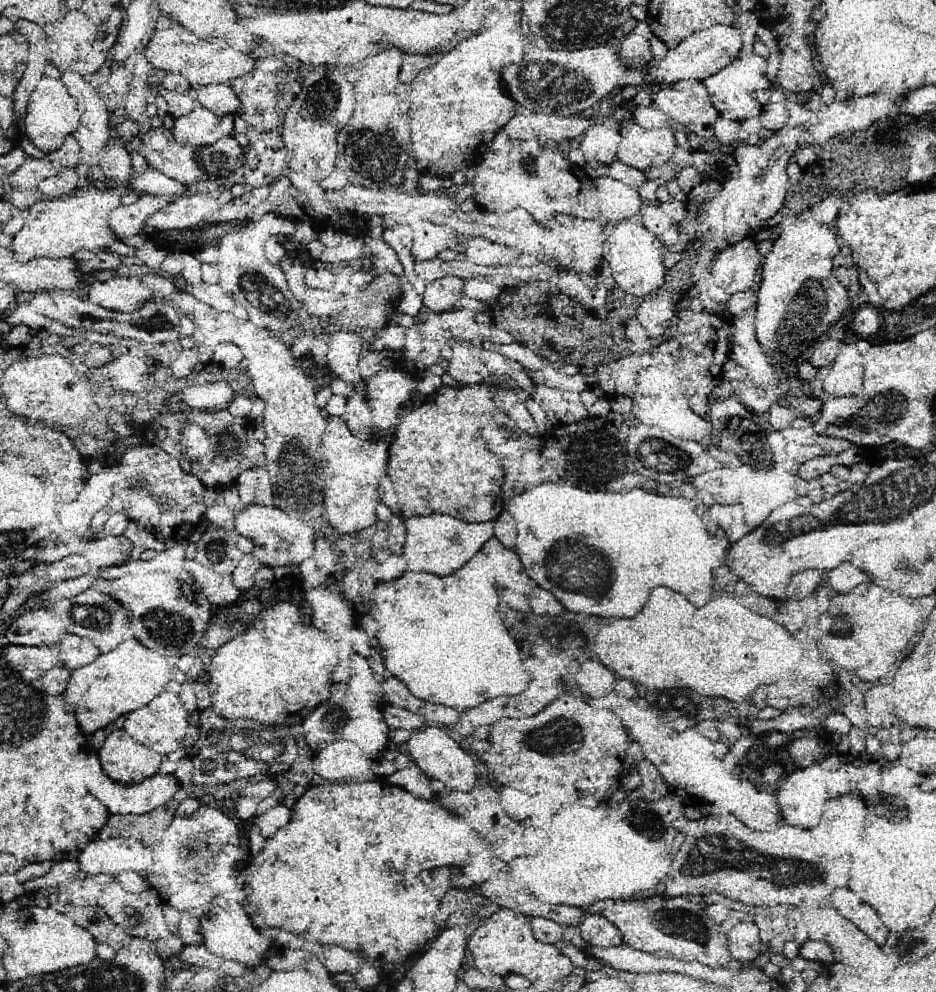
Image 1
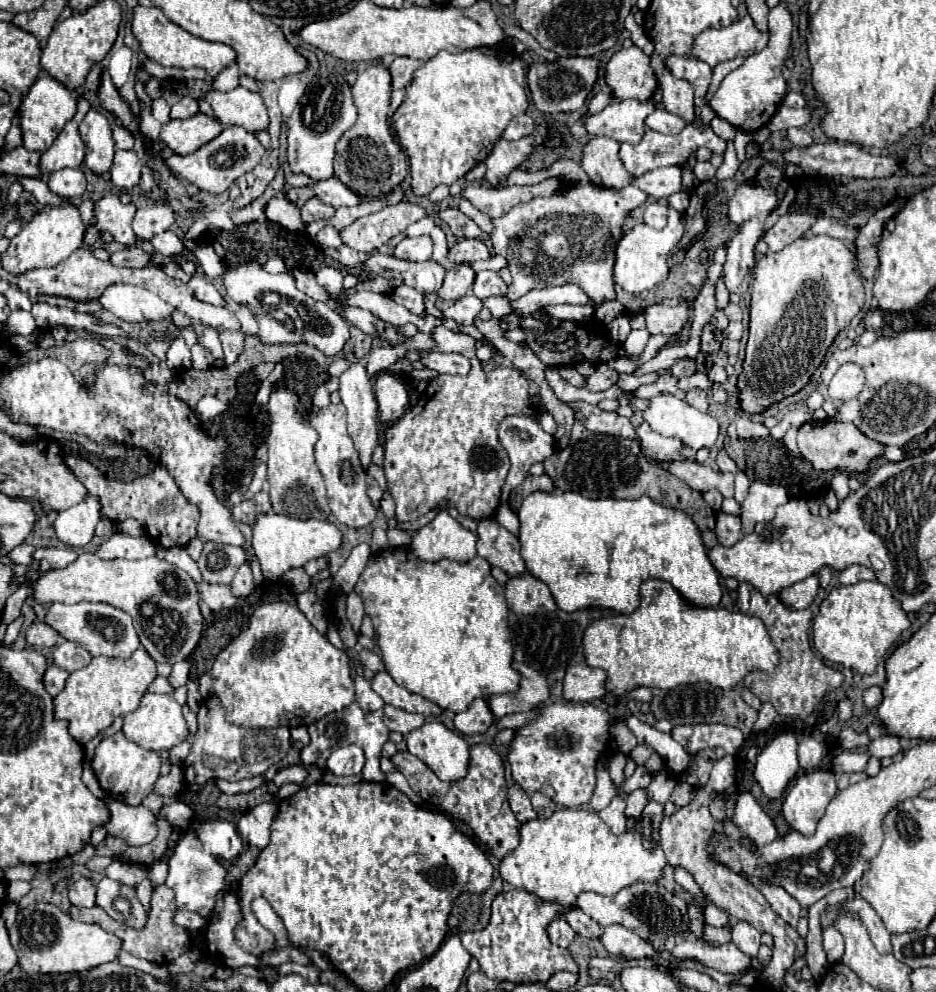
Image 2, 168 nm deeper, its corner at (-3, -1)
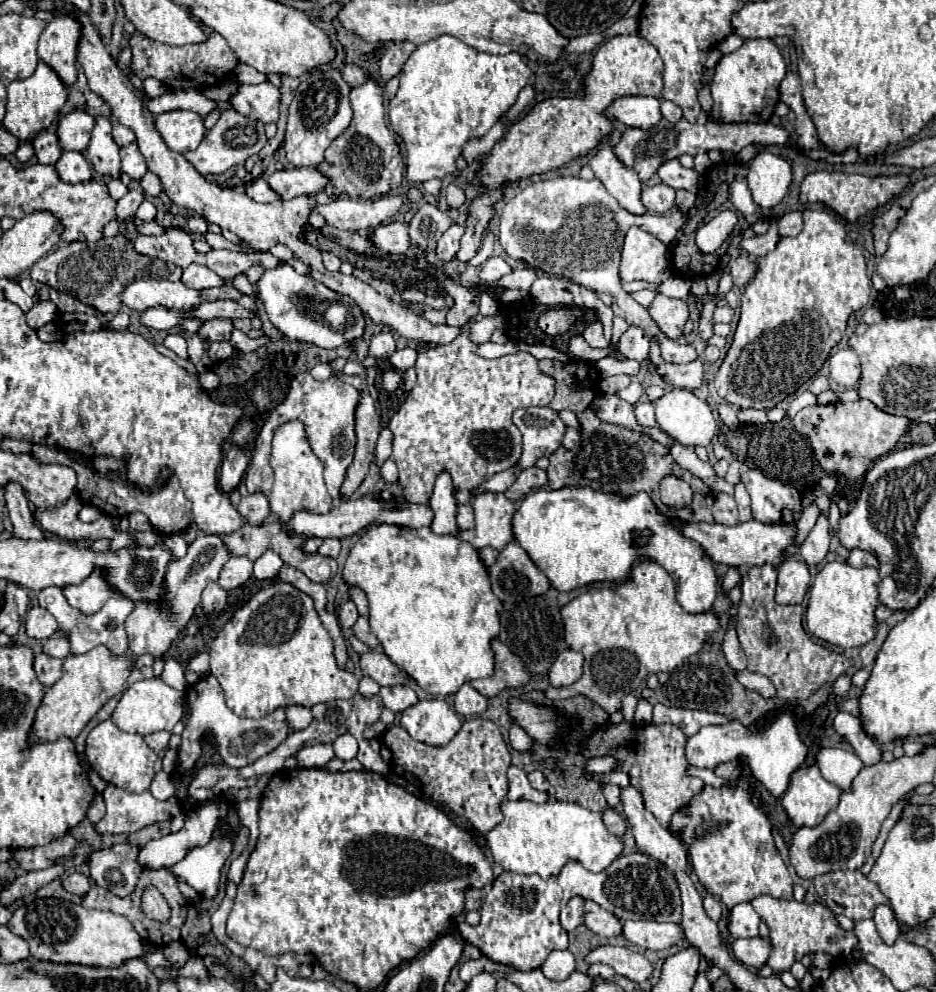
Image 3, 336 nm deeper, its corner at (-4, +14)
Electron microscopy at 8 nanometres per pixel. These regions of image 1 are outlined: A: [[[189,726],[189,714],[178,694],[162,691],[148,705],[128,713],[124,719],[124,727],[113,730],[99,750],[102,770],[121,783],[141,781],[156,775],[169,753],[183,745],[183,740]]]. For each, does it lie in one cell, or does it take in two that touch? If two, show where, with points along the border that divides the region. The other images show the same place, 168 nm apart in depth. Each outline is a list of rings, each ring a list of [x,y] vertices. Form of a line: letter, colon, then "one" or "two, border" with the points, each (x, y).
A: two, border (124, 726), (125, 730), (133, 738), (160, 752), (165, 757)

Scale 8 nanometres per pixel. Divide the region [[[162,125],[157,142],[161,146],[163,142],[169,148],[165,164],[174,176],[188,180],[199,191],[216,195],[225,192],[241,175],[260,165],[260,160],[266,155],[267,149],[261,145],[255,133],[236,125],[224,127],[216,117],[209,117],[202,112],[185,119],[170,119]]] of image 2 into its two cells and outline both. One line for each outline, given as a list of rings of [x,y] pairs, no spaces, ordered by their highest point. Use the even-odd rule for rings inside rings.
[[[202,112],[185,119],[170,119],[162,124],[159,134],[159,144],[162,143],[169,148],[169,154],[187,156],[193,154],[221,134],[224,126],[216,120],[216,117],[209,117]]]
[[[230,125],[224,127],[219,136],[201,146],[193,154],[187,156],[179,156],[179,154],[174,153],[167,154],[165,164],[174,176],[188,180],[189,183],[197,186],[199,191],[203,190],[217,195],[228,190],[241,175],[260,165],[259,162],[266,155],[266,151],[267,149],[261,145],[255,133],[249,133],[243,127]]]

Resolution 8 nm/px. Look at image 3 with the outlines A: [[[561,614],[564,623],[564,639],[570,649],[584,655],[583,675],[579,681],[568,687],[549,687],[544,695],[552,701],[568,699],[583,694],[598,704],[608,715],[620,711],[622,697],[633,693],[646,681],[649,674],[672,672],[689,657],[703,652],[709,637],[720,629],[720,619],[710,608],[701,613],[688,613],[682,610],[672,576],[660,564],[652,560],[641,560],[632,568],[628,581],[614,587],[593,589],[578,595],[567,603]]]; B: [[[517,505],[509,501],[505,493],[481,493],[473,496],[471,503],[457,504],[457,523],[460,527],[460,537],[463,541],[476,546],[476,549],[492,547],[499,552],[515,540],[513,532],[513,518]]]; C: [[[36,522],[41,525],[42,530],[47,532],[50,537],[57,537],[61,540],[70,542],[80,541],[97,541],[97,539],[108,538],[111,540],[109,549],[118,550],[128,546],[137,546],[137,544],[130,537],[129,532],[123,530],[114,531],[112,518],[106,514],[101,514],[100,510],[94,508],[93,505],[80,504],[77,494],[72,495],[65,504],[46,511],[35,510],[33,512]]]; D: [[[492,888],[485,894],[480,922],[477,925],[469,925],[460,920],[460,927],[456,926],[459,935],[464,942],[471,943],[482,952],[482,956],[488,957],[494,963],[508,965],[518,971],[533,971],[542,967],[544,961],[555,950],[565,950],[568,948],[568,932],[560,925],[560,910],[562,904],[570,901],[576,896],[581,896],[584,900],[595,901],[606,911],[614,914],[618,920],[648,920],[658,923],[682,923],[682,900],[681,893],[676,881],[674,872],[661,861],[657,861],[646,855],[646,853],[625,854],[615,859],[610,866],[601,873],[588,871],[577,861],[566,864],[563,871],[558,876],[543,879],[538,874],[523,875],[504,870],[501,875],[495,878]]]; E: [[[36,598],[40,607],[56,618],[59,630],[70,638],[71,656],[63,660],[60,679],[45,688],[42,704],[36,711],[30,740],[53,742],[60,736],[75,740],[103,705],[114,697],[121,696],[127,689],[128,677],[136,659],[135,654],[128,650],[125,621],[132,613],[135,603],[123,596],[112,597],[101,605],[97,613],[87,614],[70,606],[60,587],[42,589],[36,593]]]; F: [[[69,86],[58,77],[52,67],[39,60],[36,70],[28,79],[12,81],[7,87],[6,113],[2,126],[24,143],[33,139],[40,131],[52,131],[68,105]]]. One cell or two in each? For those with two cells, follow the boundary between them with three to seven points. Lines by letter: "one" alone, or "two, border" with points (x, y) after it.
A: one
B: two, border (471, 503), (474, 524), (471, 528), (461, 530)
C: two, border (80, 504), (76, 517), (82, 522), (92, 522), (101, 515)
D: one
E: two, border (128, 652), (116, 653), (103, 644), (98, 644), (86, 652), (71, 654)
F: one

